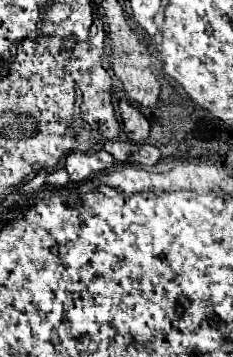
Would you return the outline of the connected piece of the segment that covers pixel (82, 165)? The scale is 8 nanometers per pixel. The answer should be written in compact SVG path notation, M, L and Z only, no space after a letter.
M90 150L90 152L70 152L66 158L66 170L70 174L70 178L74 182L82 182L86 180L90 174L96 172L104 172L110 164L114 162L114 158L104 152L104 150Z

